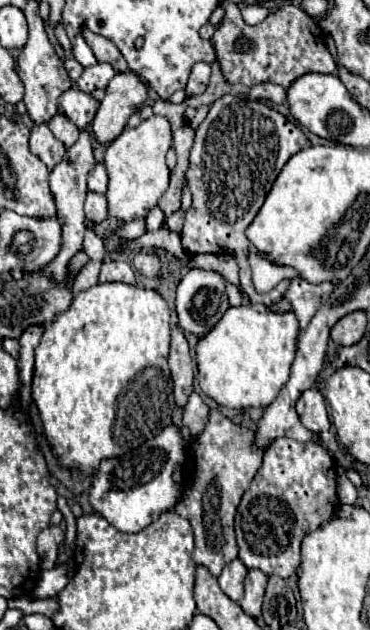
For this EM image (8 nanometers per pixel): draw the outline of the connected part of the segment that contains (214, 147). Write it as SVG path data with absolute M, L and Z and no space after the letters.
M226 94L222 98L218 98L212 106L210 112L206 116L206 120L198 126L196 136L194 136L194 146L190 150L190 168L186 170L186 178L188 178L188 186L192 192L192 206L186 210L186 220L182 226L182 246L184 250L193 253L211 253L211 252L230 252L238 266L242 268L242 282L240 282L240 292L248 296L248 300L252 304L270 304L276 302L284 296L284 292L288 290L288 280L282 280L278 284L278 290L268 292L268 294L258 294L250 282L250 264L248 264L248 254L262 254L258 252L258 248L246 238L246 228L252 224L252 220L256 218L256 214L260 212L274 180L278 178L282 166L288 162L290 156L294 156L298 150L306 148L308 140L304 136L304 132L292 124L290 120L286 120L280 112L276 112L274 108L252 100L252 98L238 98L232 94Z

